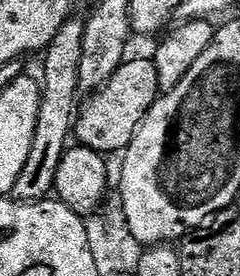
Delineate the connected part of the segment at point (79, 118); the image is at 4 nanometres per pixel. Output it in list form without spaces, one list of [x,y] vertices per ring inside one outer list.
[[[129,58],[117,71],[114,77],[110,77],[110,81],[106,81],[101,87],[96,88],[87,96],[88,99],[79,104],[76,117],[74,120],[74,139],[79,146],[89,147],[95,151],[99,151],[105,157],[112,157],[112,154],[123,153],[128,150],[130,141],[134,141],[134,133],[142,125],[142,121],[146,117],[146,113],[150,113],[150,109],[156,100],[160,98],[162,92],[158,85],[158,69],[155,62],[151,58],[148,59],[132,59]]]

